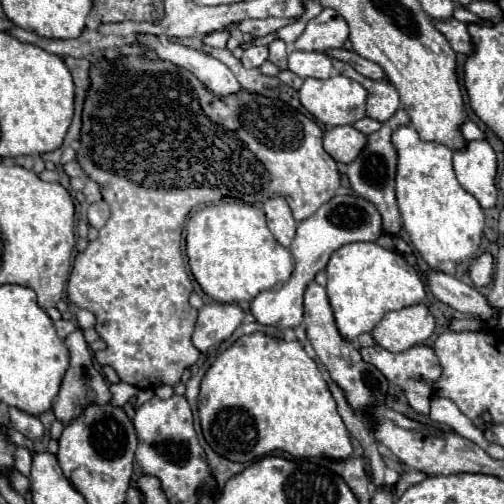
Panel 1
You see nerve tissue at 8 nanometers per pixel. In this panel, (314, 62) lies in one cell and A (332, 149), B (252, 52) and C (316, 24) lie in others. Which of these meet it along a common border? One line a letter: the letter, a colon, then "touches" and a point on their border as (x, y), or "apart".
A: apart
B: apart
C: touches (310, 51)

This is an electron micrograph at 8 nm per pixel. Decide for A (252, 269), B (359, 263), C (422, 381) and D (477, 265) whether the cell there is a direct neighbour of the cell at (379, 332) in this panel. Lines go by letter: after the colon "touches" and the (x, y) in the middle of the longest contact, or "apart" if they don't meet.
A: apart
B: touches (395, 310)
C: touches (397, 352)
D: apart

